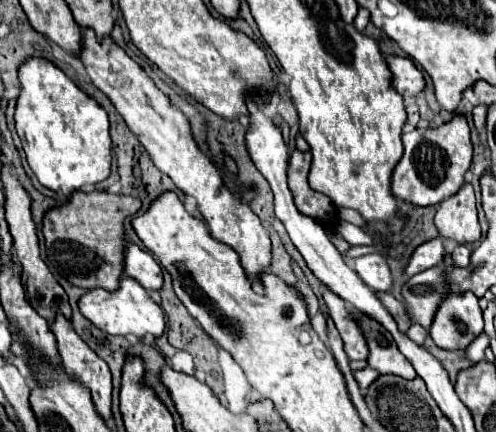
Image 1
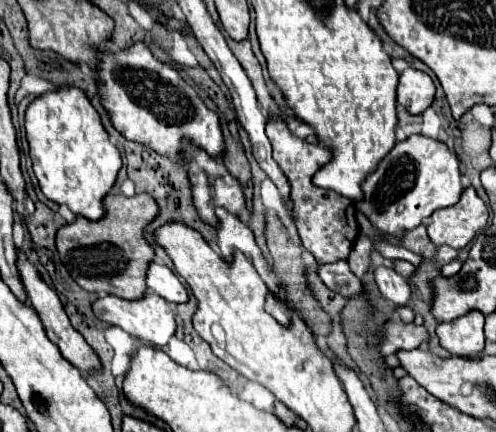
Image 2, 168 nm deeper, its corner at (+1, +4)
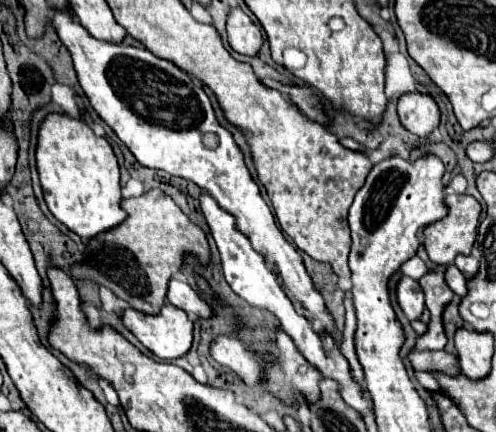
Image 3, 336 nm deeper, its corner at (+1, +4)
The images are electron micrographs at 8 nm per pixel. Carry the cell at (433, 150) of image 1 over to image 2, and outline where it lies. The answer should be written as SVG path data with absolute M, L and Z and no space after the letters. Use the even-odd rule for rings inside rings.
M413 134L381 160L377 170L363 182L365 200L357 208L385 234L385 238L401 238L405 230L417 228L437 208L453 206L463 192L459 156L441 140L425 134Z

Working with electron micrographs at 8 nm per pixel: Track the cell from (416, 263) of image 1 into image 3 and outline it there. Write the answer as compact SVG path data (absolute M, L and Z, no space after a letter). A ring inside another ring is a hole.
M457 256L453 264L461 270L461 274L463 274L467 280L477 276L477 270L479 270L479 260L477 260L477 258L473 258L473 256Z

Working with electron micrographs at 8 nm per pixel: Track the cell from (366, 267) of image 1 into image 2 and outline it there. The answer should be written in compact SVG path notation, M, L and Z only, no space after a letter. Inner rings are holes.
M387 266L375 268L375 282L377 282L377 288L385 300L393 302L395 306L409 304L409 296L411 296L409 284L393 268L387 268Z

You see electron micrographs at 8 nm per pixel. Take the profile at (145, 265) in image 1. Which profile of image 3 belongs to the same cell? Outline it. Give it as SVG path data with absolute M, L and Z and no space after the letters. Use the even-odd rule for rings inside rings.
M173 278L173 280L169 282L167 300L169 300L173 306L177 306L177 308L181 308L181 310L185 310L187 314L197 316L197 318L211 318L211 316L215 314L213 306L211 306L197 290L193 290L187 282L181 282L181 280L177 280L177 278Z

